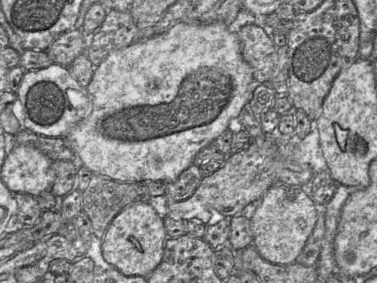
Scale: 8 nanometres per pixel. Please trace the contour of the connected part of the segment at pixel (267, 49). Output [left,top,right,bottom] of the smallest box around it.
[237,24,276,82]

